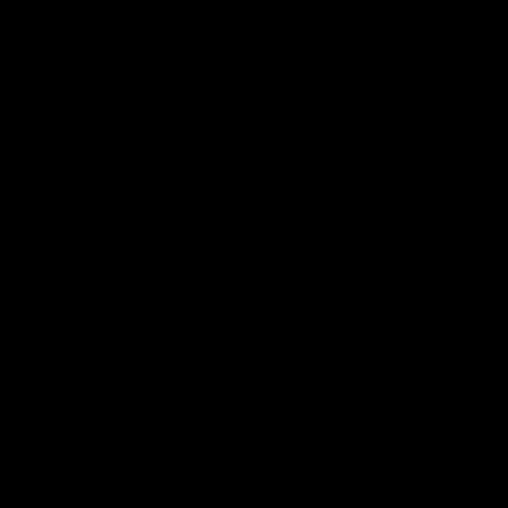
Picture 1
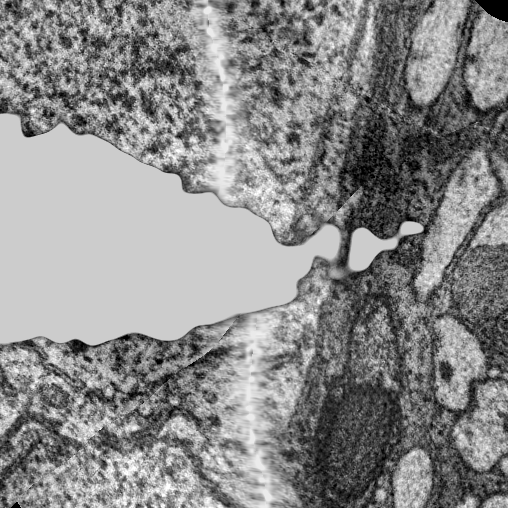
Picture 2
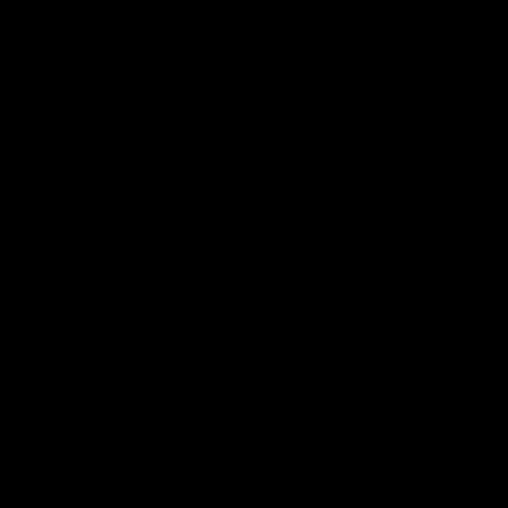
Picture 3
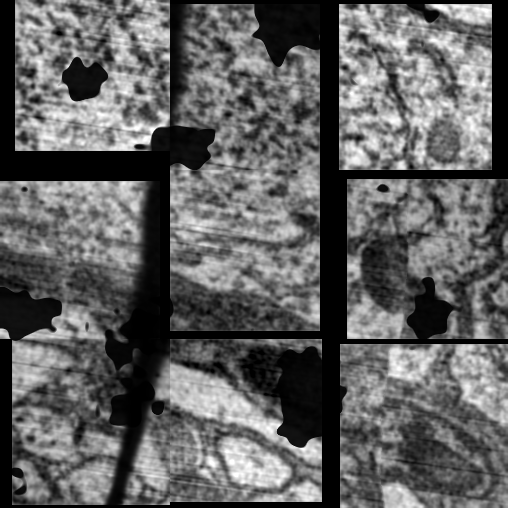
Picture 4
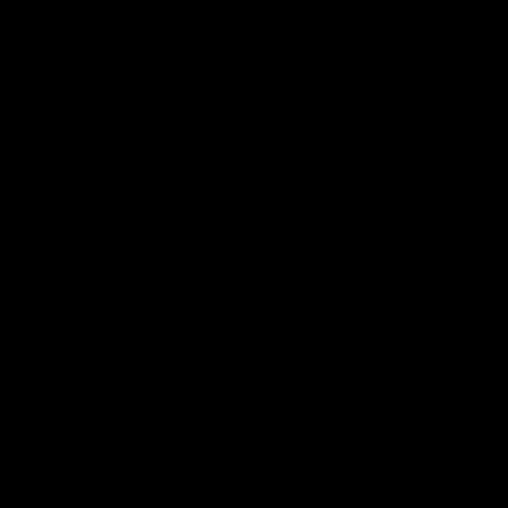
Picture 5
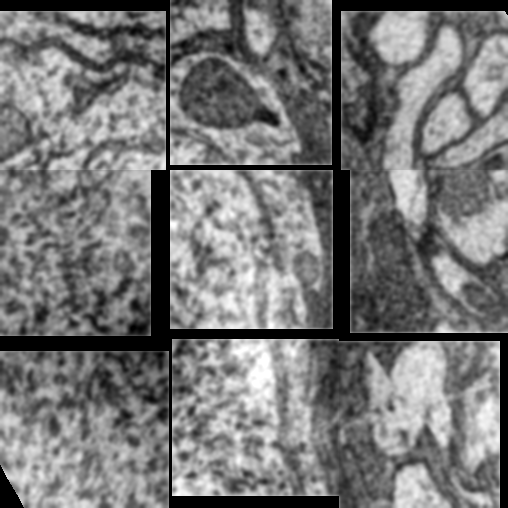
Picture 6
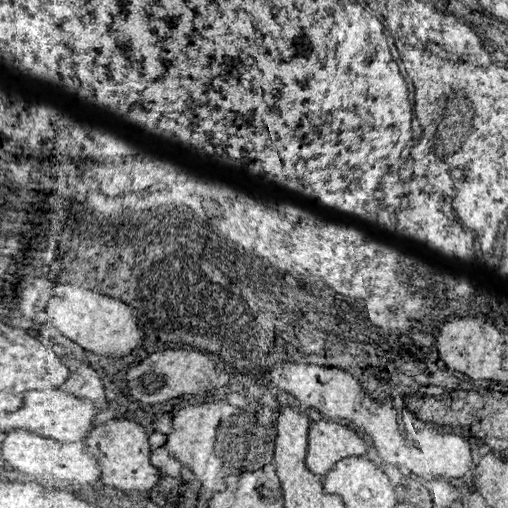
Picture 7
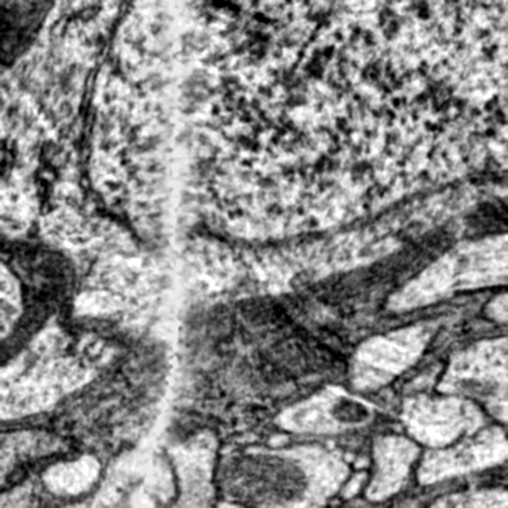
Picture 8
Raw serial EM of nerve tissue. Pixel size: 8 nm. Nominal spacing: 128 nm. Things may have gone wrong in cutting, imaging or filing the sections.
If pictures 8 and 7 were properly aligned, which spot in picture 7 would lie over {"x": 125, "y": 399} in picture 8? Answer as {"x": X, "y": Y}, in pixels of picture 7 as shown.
{"x": 399, "y": 367}

